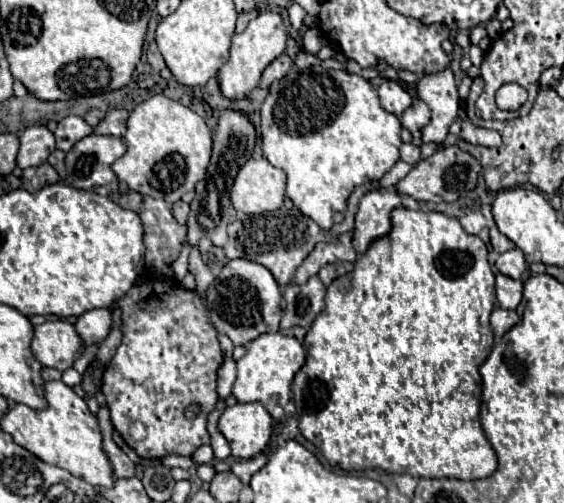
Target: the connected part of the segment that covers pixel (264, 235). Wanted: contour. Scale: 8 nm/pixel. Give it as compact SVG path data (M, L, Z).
M281 207L277 211L269 211L263 215L239 215L227 227L229 241L223 247L229 259L249 259L271 271L279 287L285 287L303 259L313 251L313 247L321 241L331 241L333 235L323 231L313 219L303 215L299 209Z

